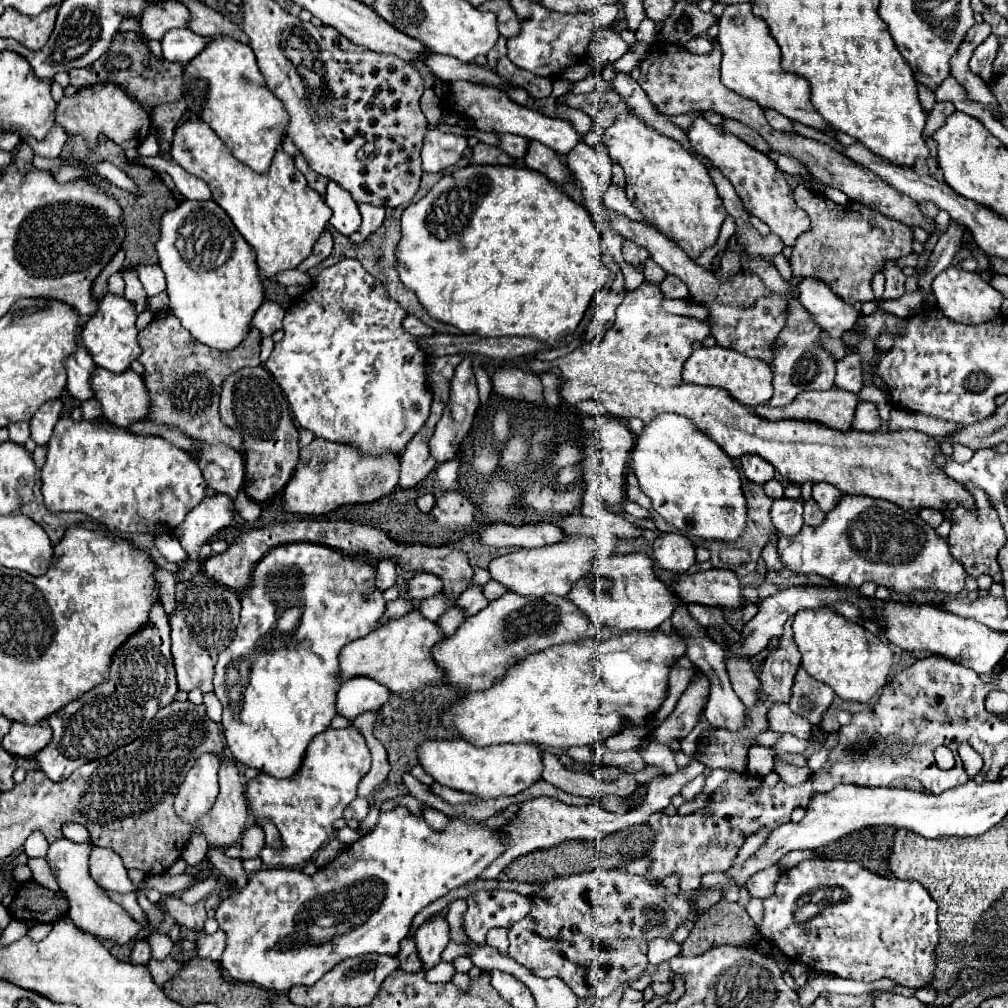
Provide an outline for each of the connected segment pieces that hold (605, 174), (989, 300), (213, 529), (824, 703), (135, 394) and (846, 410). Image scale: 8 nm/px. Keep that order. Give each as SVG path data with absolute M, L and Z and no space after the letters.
M578 143L566 155L566 163L586 195L586 207L590 209L590 213L594 213L612 183L612 161L606 153L606 147L600 145L598 149L594 149L586 143Z
M950 265L944 269L932 283L932 293L936 297L936 305L952 321L964 325L980 325L980 321L992 321L1000 315L1000 305L1004 301L1002 293L996 291L990 283L986 283L976 271L964 271L958 265Z
M228 495L206 497L202 505L186 515L186 521L174 529L174 537L180 541L188 557L178 565L178 579L190 579L194 573L202 571L200 547L206 545L212 535L228 527L234 517L234 501Z
M802 667L796 673L794 689L792 689L792 699L790 699L790 709L802 717L806 717L812 725L820 725L826 709L834 701L834 691L810 677Z
M96 367L92 387L96 399L102 405L104 417L112 425L128 429L130 423L148 419L152 401L144 379L132 369L124 373L110 373L106 369Z
M832 387L828 391L804 391L786 405L786 407L770 407L758 405L754 413L758 417L780 421L780 419L794 419L794 421L814 421L826 425L830 429L848 431L852 425L852 415L858 405L858 395Z

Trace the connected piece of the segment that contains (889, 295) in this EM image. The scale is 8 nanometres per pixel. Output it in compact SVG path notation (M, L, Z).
M890 261L884 267L884 277L886 277L886 291L884 291L884 299L898 299L904 295L904 281L906 275Z

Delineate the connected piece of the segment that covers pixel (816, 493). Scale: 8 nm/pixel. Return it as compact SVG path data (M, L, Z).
M822 483L822 485L814 485L812 497L814 497L814 501L818 503L818 507L820 507L824 513L828 513L828 511L832 511L832 509L838 505L838 501L842 499L842 493L838 493L838 489L834 489L832 485Z

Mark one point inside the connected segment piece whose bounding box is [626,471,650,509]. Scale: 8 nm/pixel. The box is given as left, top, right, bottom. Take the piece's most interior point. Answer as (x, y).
(633, 491)

